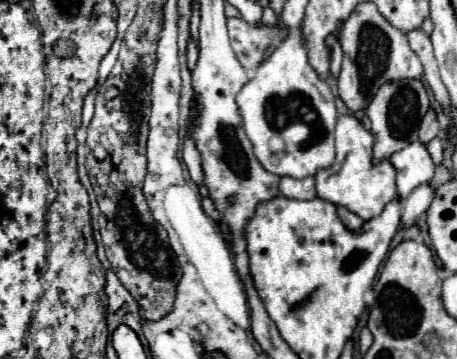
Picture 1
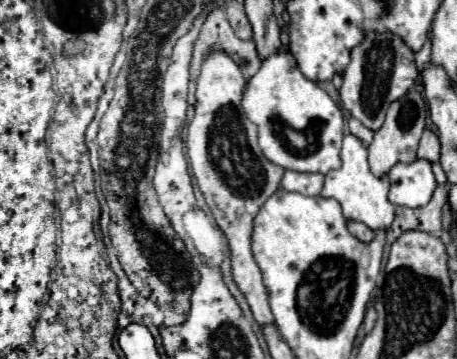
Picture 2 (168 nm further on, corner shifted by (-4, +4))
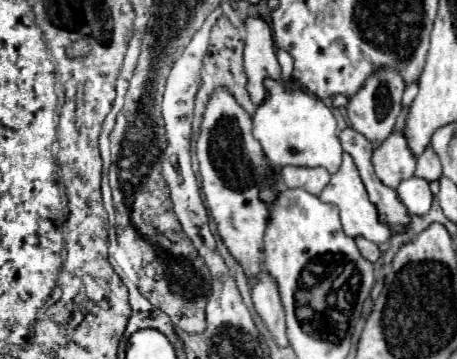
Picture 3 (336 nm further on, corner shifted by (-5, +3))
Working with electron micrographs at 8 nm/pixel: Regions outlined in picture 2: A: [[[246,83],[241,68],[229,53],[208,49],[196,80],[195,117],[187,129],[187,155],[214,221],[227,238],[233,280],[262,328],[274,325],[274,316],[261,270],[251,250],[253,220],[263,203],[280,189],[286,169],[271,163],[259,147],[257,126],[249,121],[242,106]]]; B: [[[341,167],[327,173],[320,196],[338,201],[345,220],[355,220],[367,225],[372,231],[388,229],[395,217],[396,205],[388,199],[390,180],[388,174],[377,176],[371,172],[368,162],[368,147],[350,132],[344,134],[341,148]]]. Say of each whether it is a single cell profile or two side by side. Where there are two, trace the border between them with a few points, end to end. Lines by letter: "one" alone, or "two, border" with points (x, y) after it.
A: one
B: one

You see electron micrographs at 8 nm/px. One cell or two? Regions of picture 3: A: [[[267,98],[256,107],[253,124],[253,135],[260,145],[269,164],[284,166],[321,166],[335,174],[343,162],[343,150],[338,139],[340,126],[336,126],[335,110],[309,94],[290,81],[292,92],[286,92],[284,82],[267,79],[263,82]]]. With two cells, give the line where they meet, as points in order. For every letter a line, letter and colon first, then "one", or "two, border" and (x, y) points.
A: one

